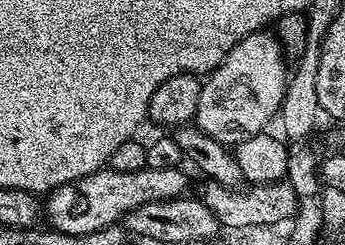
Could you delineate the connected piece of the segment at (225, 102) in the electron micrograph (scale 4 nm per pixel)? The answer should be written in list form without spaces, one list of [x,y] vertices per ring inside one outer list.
[[[260,31],[238,41],[233,51],[229,51],[229,55],[225,55],[223,62],[206,74],[203,81],[194,124],[205,135],[219,140],[225,146],[236,147],[241,142],[257,136],[268,128],[266,125],[271,120],[274,122],[278,118],[289,82],[289,65],[287,69],[289,61],[284,54],[283,46],[272,34],[271,37],[269,34],[270,32]]]

